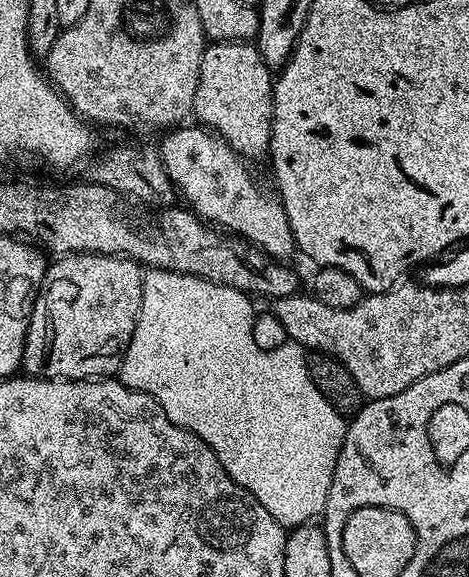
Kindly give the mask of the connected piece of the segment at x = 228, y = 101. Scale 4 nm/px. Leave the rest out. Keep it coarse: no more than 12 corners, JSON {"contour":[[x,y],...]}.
{"contour":[[206,45],[192,113],[232,147],[269,145],[271,67]]}

